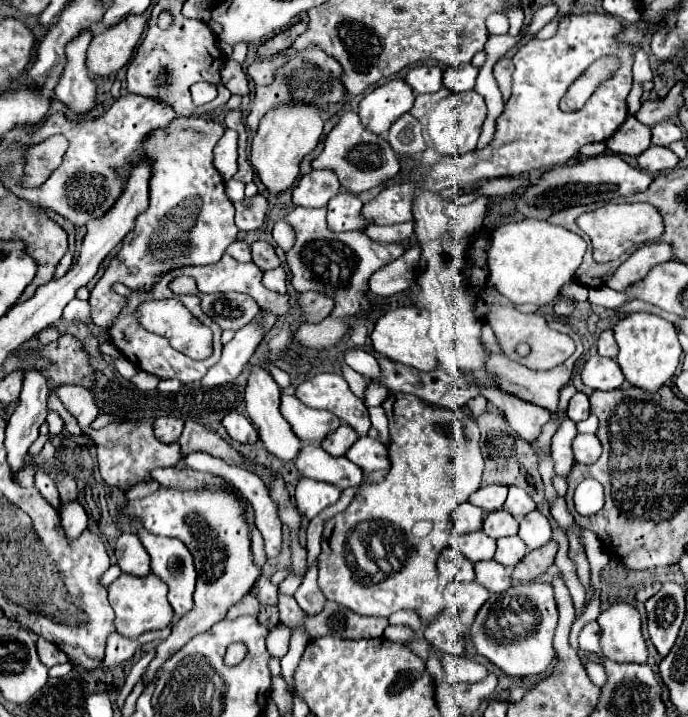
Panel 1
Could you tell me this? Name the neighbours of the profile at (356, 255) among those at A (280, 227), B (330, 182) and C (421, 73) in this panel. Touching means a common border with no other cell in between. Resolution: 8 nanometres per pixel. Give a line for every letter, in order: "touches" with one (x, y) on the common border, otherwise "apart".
A: touches (292, 230)
B: touches (311, 207)
C: apart

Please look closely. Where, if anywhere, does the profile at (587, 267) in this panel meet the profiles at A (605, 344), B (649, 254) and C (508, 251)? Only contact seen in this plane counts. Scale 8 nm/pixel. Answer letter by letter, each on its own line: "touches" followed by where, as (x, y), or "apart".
A: apart
B: touches (616, 270)
C: touches (576, 270)

